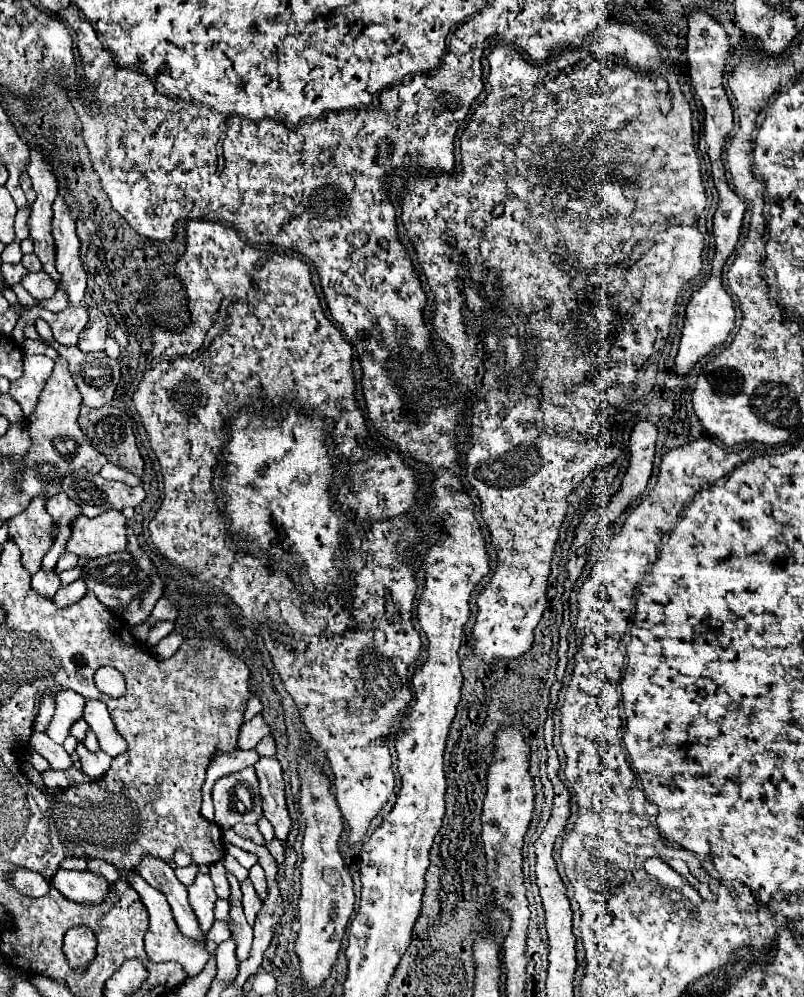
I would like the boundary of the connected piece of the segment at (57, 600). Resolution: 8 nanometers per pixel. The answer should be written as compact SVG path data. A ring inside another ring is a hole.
M77 579L77 581L71 583L71 585L59 587L59 591L57 591L55 597L53 597L53 603L55 603L57 607L67 607L69 603L77 603L85 593L87 593L85 583L83 583L81 579Z

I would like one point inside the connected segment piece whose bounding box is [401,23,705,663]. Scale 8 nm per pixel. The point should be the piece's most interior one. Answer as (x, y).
(588, 141)

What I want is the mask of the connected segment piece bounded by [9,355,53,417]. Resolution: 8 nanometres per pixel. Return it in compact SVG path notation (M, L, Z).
M29 355L23 359L23 377L11 381L9 395L21 405L23 415L31 417L35 403L39 403L39 395L43 391L43 383L51 377L53 361L45 355Z

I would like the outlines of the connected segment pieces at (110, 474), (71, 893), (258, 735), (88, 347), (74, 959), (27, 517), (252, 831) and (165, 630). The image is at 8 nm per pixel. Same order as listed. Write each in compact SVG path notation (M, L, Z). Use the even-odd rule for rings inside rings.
M107 463L107 465L99 471L99 475L101 475L103 479L123 481L123 483L127 483L127 485L141 485L141 479L139 479L139 477L135 477L135 475L123 471L121 467L115 467L115 465L111 465L111 463Z
M63 869L53 877L53 887L79 905L99 905L109 895L109 883L89 871L69 875L69 871Z
M255 715L251 721L245 721L239 731L239 749L253 749L265 735L269 735L269 725L261 715Z
M91 307L87 327L79 335L79 349L81 351L103 351L105 339L107 339L107 317L99 309Z
M73 927L65 933L63 953L73 971L83 973L85 967L89 967L89 963L95 959L95 951L97 951L97 943L89 927Z
M41 495L31 499L31 503L27 505L27 509L23 513L19 513L19 515L15 515L15 517L7 521L9 541L17 543L19 551L21 551L21 563L23 563L23 567L27 567L29 573L37 573L39 571L41 559L49 551L49 547L51 547L51 537L49 537L51 525L53 525L53 519L51 519L51 515L47 515L47 511L45 511L45 497L41 497Z
M239 823L239 825L233 827L233 831L235 831L237 835L241 835L241 837L251 839L251 841L257 843L257 845L263 845L263 843L265 843L265 839L263 839L261 831L257 829L257 825L245 825L245 823Z
M159 621L159 623L149 631L147 645L149 645L149 647L155 647L155 645L157 645L161 639L165 639L171 631L173 631L173 623L169 623L169 621Z

